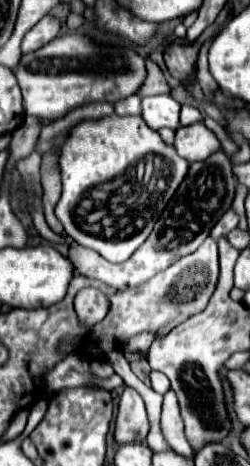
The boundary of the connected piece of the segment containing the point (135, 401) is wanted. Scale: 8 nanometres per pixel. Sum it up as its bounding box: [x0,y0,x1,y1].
[113,387,149,444]

